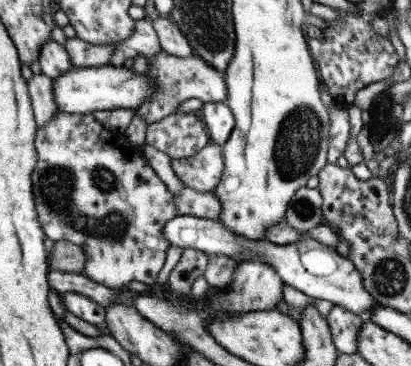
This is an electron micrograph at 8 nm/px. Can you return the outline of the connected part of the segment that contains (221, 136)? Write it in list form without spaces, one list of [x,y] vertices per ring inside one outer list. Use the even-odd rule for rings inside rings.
[[[205,103],[201,113],[211,139],[217,145],[224,146],[231,137],[236,117],[226,103]]]

